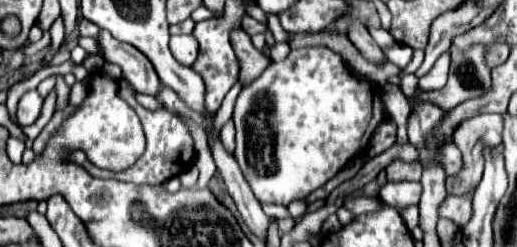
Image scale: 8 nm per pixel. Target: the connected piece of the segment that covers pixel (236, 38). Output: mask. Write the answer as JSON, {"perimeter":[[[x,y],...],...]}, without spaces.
{"perimeter":[[[243,29],[233,31],[231,41],[233,41],[235,55],[239,59],[239,83],[241,87],[247,87],[251,81],[255,81],[255,77],[259,77],[265,71],[269,61],[263,53],[259,53],[251,45],[251,39]]]}

